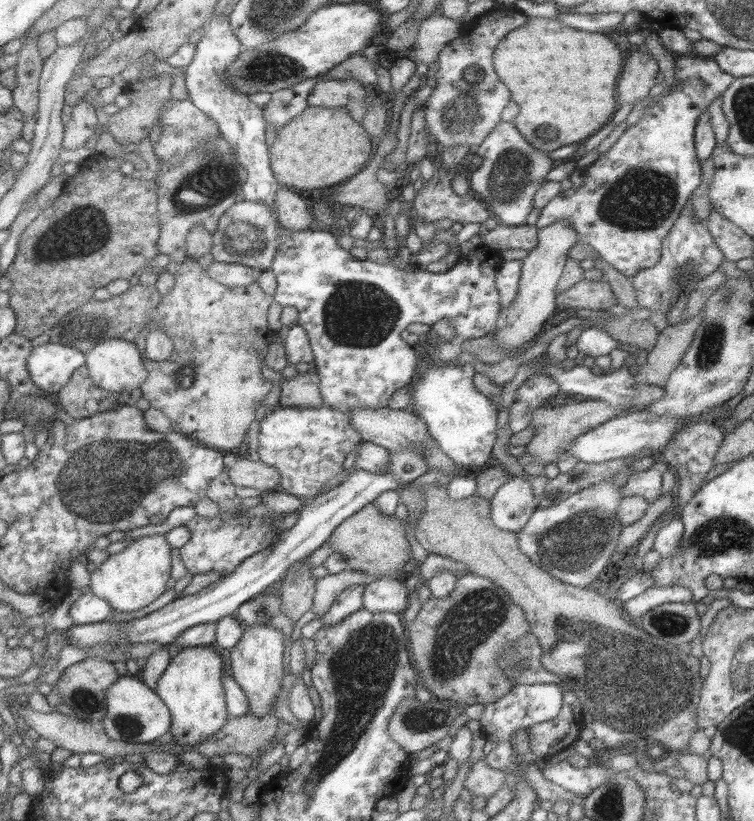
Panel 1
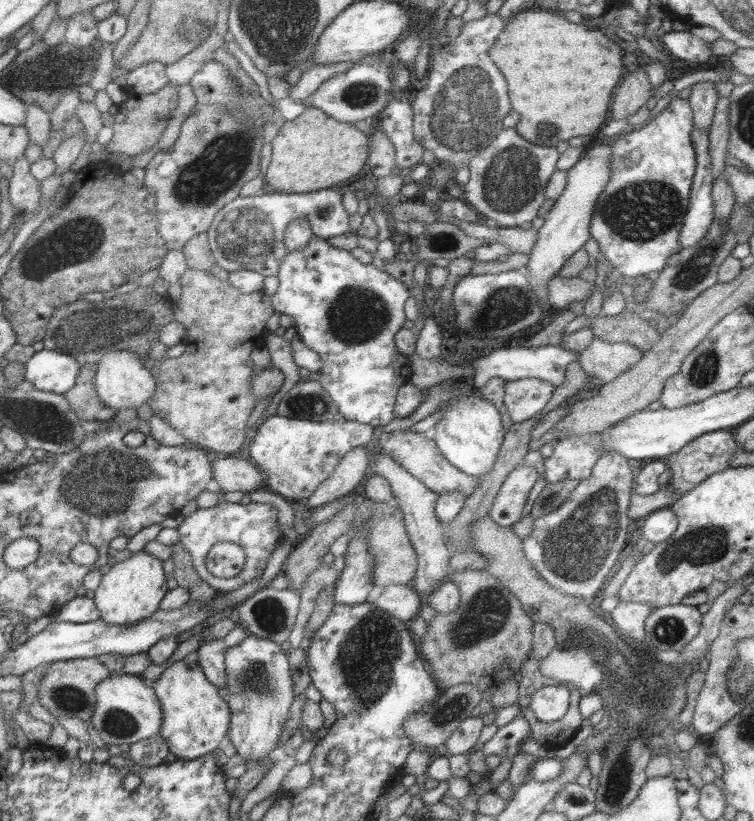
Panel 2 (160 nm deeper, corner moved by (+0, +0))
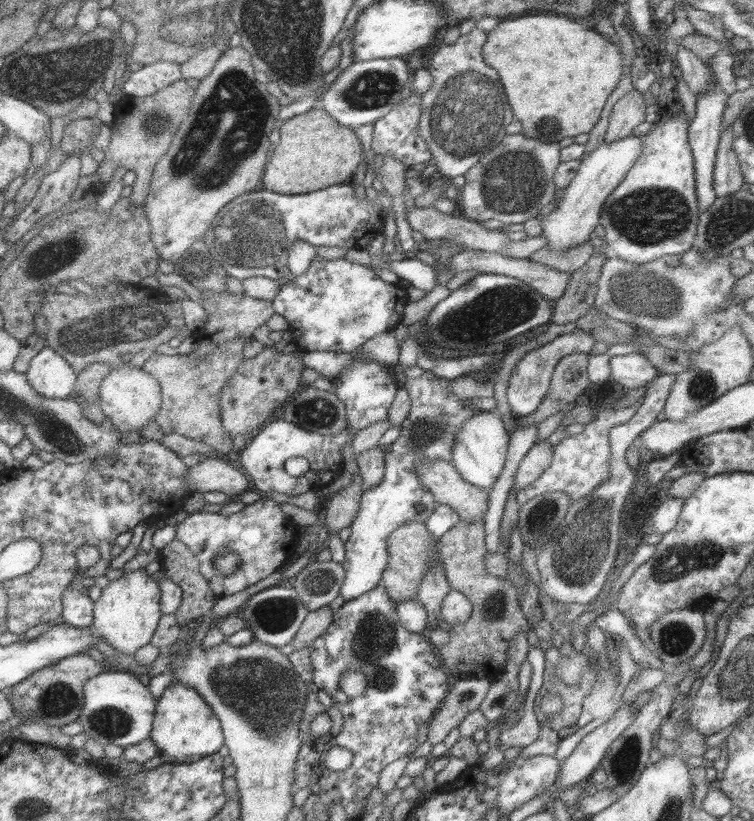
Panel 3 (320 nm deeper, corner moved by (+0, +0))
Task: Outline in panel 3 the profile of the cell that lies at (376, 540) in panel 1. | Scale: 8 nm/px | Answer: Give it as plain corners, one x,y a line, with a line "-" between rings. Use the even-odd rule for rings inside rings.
405,522
387,537
387,565
379,584
384,586
391,602
416,600
419,583
427,573
427,552
437,546
432,544
431,536
423,523

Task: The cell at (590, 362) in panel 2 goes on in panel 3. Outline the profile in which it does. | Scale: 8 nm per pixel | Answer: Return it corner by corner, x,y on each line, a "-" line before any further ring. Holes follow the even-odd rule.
639,352
612,356
609,364
610,377
623,389
644,386
658,375
658,370

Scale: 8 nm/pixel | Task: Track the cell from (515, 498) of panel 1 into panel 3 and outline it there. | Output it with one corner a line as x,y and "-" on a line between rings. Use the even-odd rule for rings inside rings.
547,439
535,441
527,454
521,459
518,469
514,474
513,490
515,494
522,488
531,484
535,479
550,466
554,453
554,446
549,445

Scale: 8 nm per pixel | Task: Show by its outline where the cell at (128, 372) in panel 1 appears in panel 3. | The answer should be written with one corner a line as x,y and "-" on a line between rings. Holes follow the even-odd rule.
122,364
111,368
109,374
101,381
98,388
99,407
107,418
106,425
119,432
140,431
149,420
157,416
162,403
162,392
159,383
140,368

